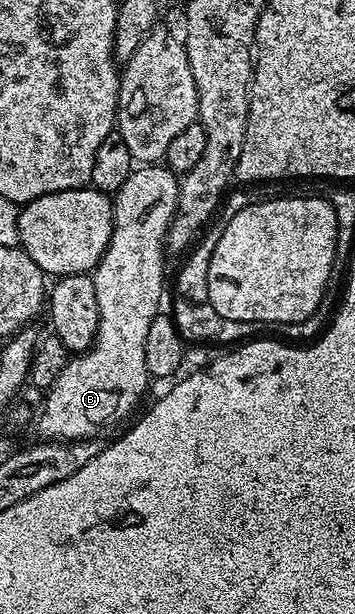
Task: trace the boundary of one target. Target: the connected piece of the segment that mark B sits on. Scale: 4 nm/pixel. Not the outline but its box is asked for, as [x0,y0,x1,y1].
[35,163,178,441]

